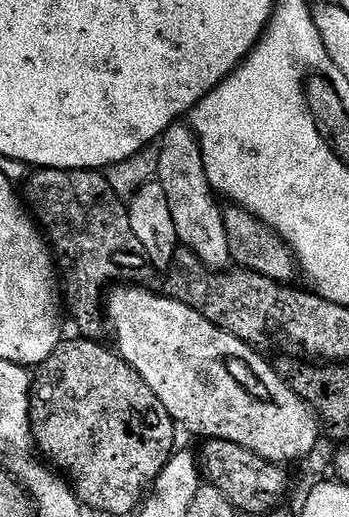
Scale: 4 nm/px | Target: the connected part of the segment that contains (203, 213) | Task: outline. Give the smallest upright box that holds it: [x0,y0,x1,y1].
[154,123,233,271]

